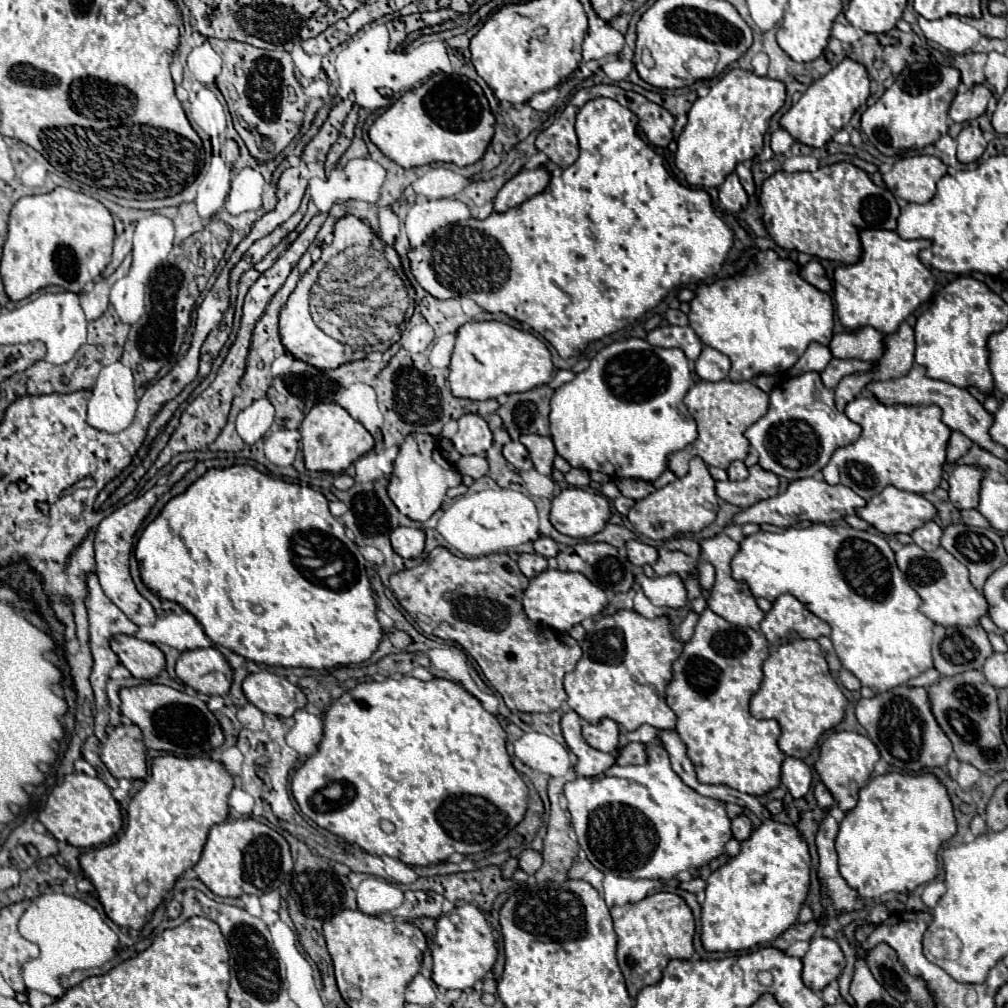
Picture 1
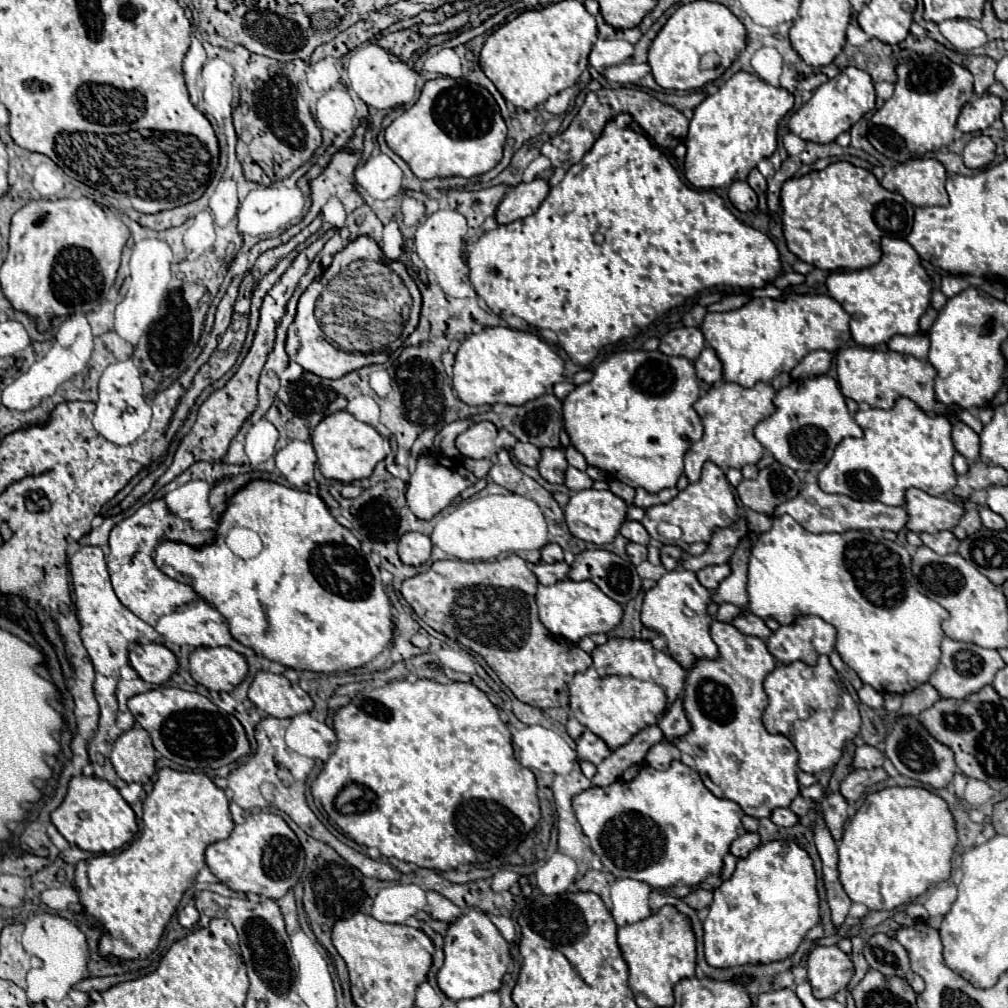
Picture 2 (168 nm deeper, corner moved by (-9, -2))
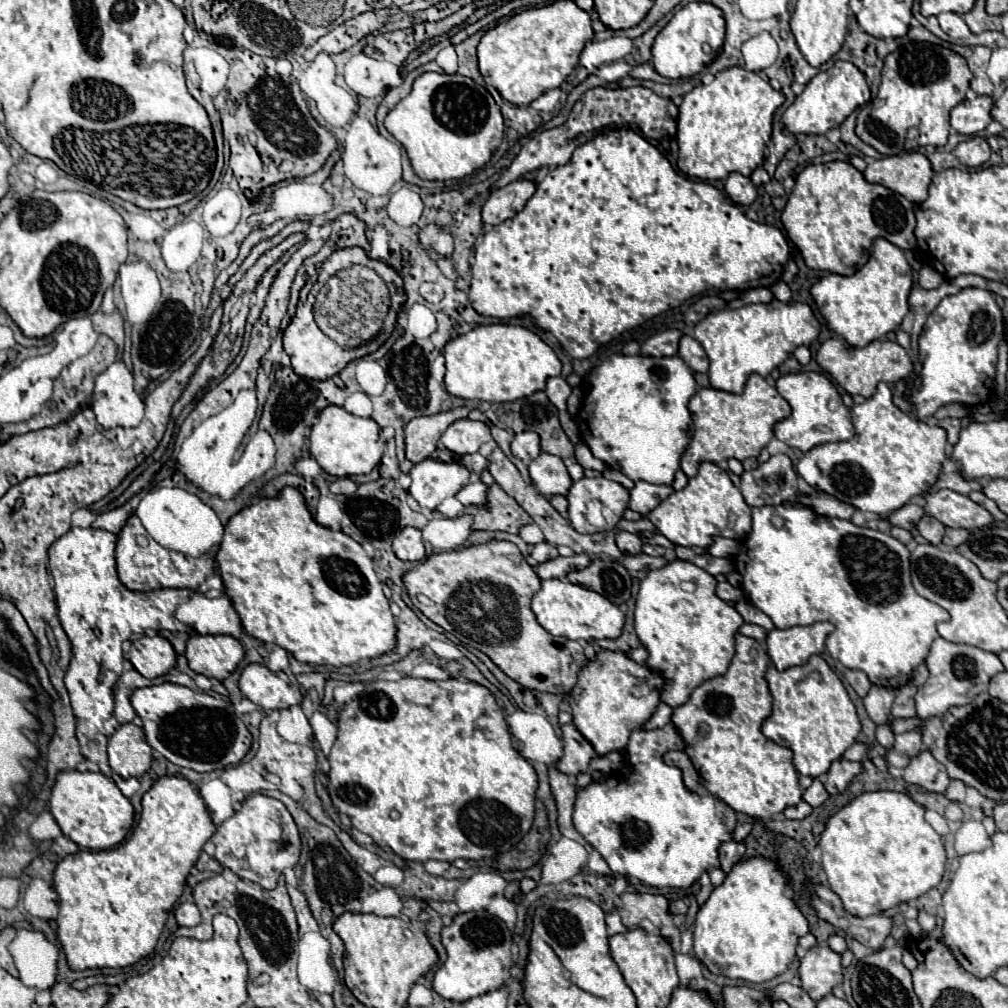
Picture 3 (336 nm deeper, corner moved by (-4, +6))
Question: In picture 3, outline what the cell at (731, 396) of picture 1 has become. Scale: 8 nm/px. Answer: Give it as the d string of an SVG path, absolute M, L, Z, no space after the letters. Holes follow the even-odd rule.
M758 373L748 377L742 393L728 393L714 387L698 389L690 399L688 409L694 419L694 435L680 459L680 469L686 473L686 477L694 477L704 461L720 463L726 459L744 461L748 457L758 457L760 449L774 435L772 425L790 415L790 405L778 395L776 387L768 385Z

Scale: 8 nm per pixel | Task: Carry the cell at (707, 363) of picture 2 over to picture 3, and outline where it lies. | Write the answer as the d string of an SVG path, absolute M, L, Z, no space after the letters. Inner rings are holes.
M684 335L680 341L680 357L690 365L692 371L696 373L708 373L708 357L704 353L704 347L694 339Z

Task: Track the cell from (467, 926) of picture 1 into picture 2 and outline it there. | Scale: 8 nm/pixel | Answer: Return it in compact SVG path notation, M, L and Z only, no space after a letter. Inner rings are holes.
M477 909L463 913L455 923L449 925L443 949L445 963L437 973L437 985L451 1001L479 997L487 991L497 991L501 987L503 975L511 961L509 943L503 939L487 913Z

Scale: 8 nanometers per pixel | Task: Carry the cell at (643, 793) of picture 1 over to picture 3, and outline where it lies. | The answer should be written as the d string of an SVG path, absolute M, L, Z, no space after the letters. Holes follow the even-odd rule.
M672 723L660 729L644 731L636 729L628 741L626 765L608 775L602 781L594 781L584 789L578 789L574 803L574 827L578 833L604 857L612 873L626 873L652 887L690 887L704 871L718 865L718 847L732 839L736 827L736 811L724 801L706 795L700 797L686 789L678 767L670 767L662 761L662 755L670 750L684 750L684 743Z

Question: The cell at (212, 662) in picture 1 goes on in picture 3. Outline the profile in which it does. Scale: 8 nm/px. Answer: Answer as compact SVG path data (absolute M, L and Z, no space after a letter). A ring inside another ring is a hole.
M192 635L186 643L186 659L192 671L224 681L244 657L244 647L230 635Z

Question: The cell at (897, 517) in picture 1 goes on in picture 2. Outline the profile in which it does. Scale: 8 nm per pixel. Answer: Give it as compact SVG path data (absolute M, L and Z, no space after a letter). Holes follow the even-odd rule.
M921 489L907 491L907 509L909 509L907 529L915 533L921 531L937 533L945 529L951 531L965 513L963 505L945 497L927 495Z

